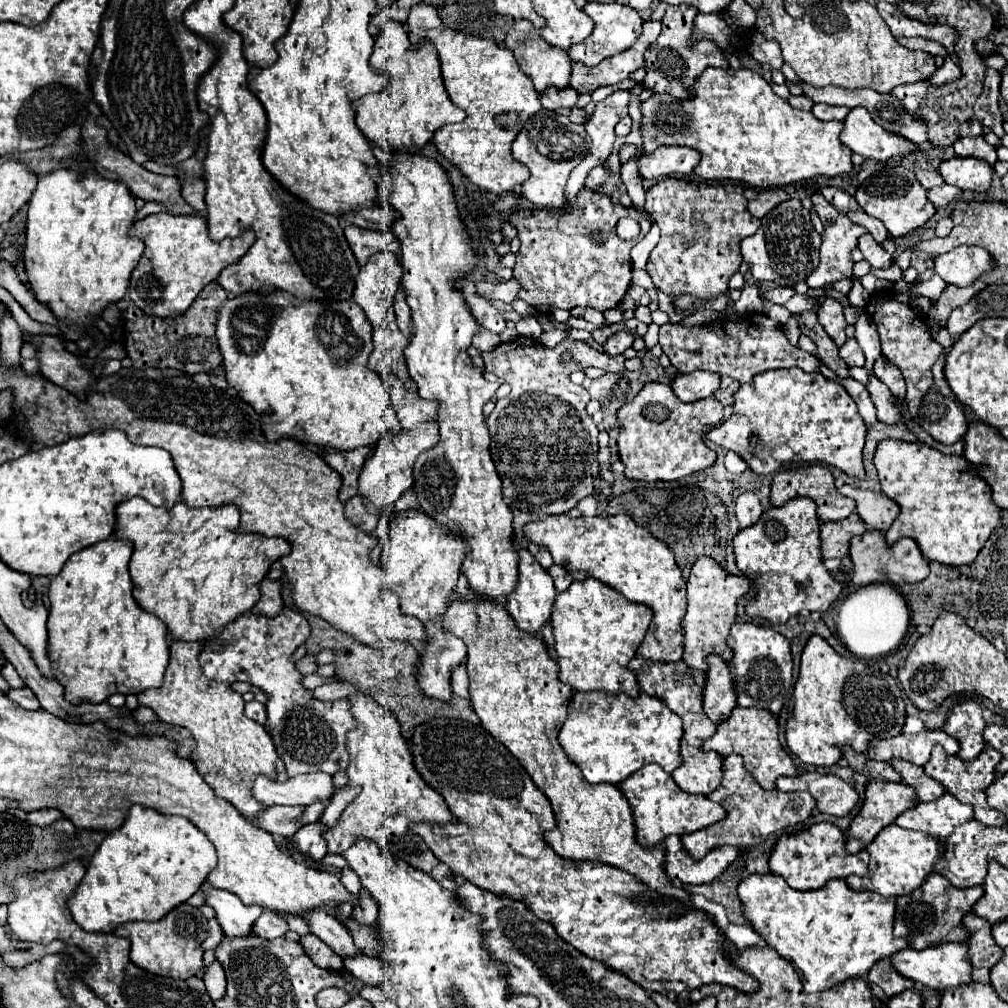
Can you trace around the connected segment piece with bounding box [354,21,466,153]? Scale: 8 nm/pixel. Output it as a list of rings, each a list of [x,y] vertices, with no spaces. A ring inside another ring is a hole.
[[[388,21],[376,39],[372,67],[386,79],[386,87],[380,93],[358,99],[356,105],[356,125],[364,137],[388,153],[396,151],[418,151],[434,135],[436,129],[448,123],[460,123],[466,119],[454,103],[448,99],[440,75],[440,63],[434,47],[424,43],[420,51],[414,51],[408,33],[400,23]]]

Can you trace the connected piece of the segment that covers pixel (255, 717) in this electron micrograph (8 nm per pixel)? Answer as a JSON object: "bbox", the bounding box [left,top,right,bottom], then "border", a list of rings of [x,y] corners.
{"bbox":[244,701,266,725],"border":[[[250,701],[250,703],[246,703],[246,707],[244,707],[244,715],[246,715],[248,719],[260,723],[260,725],[266,723],[266,709],[264,709],[264,703],[258,703],[258,701]]]}

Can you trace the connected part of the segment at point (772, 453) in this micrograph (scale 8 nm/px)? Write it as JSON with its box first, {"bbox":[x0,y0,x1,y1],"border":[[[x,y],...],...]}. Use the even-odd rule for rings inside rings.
{"bbox":[706,369,866,479],"border":[[[802,369],[758,373],[752,383],[742,385],[734,393],[732,409],[732,417],[718,427],[712,427],[706,437],[712,443],[738,453],[748,463],[750,471],[770,475],[780,469],[780,463],[824,463],[850,477],[864,479],[862,447],[866,425],[850,395],[822,373],[806,373]]]}

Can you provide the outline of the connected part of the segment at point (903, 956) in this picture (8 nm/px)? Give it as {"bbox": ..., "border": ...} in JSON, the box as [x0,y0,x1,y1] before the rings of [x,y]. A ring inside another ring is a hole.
{"bbox":[892,943,972,991],"border":[[[940,943],[930,949],[922,949],[922,951],[906,947],[898,953],[894,953],[892,965],[904,977],[914,979],[916,983],[930,987],[930,989],[936,989],[936,991],[944,991],[950,987],[960,987],[960,985],[972,983],[972,963],[968,957],[968,943]]]}

